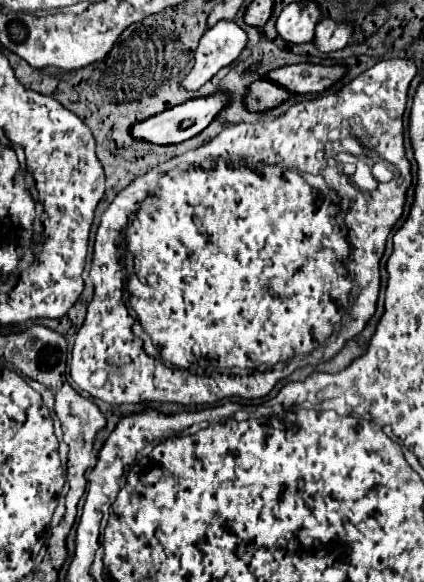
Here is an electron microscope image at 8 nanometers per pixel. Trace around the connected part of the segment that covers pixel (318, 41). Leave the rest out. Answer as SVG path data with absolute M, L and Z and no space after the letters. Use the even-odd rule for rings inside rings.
M322 20L320 24L316 24L316 36L314 36L314 46L316 50L330 54L334 50L340 50L348 44L352 36L352 26L344 24L344 22L332 22L332 20Z

